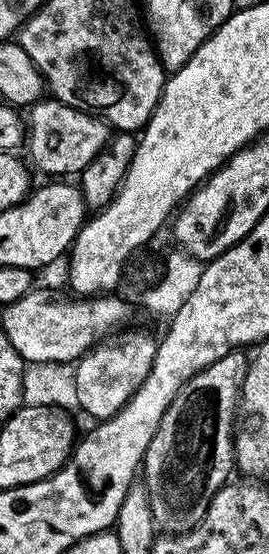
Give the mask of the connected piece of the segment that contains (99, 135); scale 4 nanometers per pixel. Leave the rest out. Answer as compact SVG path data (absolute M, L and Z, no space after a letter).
M44 98L38 104L32 104L26 113L25 124L29 129L25 152L31 155L30 163L48 172L51 178L71 178L74 172L75 175L82 174L85 166L89 166L89 162L103 152L113 135L107 121L54 98Z

